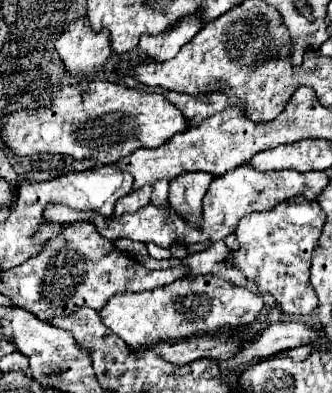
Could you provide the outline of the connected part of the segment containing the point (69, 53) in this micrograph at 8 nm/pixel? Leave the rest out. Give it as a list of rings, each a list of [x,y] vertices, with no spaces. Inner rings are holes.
[[[78,17],[78,21],[56,39],[54,47],[62,57],[66,71],[74,77],[94,75],[104,69],[104,63],[112,55],[110,37],[106,37],[106,33],[94,33],[86,17]]]

